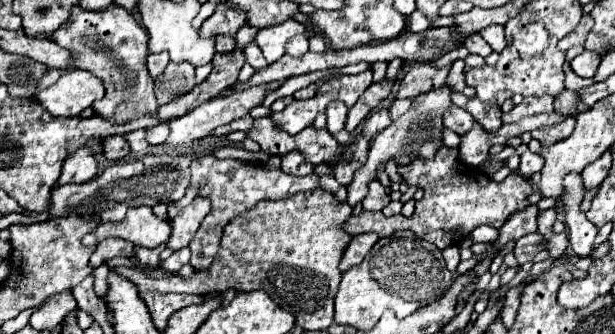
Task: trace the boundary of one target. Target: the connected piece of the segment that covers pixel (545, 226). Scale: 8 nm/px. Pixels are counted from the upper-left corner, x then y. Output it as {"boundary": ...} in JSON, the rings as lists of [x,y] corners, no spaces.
{"boundary":[[[553,208],[551,210],[543,210],[539,214],[539,234],[543,234],[545,240],[549,240],[553,236],[553,228],[551,226],[553,226],[555,218],[557,218],[557,214],[555,214]]]}

